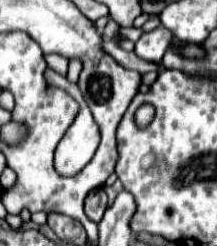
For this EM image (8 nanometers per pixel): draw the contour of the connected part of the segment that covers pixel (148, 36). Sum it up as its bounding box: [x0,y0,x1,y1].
[136,26,174,62]

